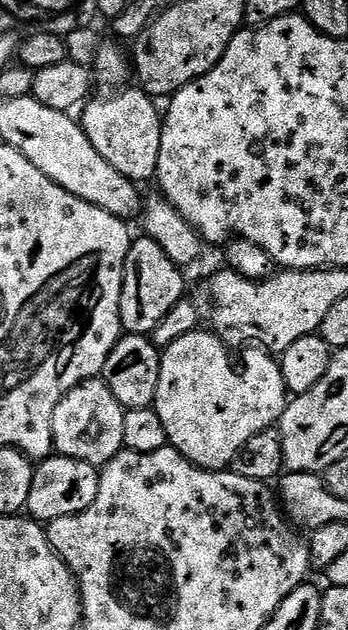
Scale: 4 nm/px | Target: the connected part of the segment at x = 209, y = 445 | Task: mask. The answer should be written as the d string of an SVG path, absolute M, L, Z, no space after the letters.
M197 330L178 338L171 346L163 349L160 357L158 394L154 405L156 413L158 418L162 418L162 426L166 426L168 444L178 449L197 468L227 469L238 450L242 450L242 446L246 446L254 434L279 425L280 415L290 399L279 363L263 348L252 346L241 351L237 364L228 355L228 345L222 343L215 334L208 330Z

